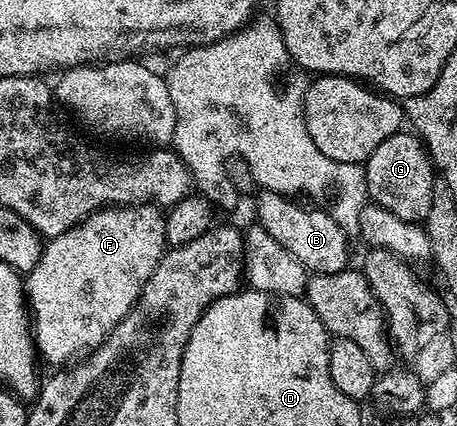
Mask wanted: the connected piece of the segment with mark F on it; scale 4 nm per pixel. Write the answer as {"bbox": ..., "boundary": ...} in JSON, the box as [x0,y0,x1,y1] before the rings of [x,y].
{"bbox":[25,203,165,367],"boundary":[[[150,203],[96,208],[61,235],[50,238],[44,244],[38,263],[25,277],[25,300],[33,322],[33,340],[38,356],[55,365],[51,367],[63,367],[84,351],[102,345],[116,325],[136,308],[141,292],[139,280],[162,256],[165,238],[164,214]]]}

